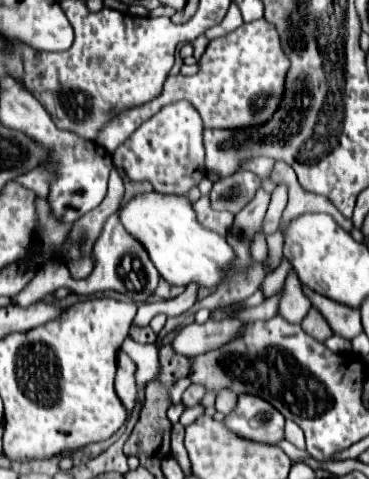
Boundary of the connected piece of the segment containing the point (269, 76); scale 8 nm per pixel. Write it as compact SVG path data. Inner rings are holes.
M267 20L243 24L235 32L209 42L199 60L197 74L169 76L157 98L111 116L109 122L99 130L97 144L113 154L139 128L141 122L149 120L153 112L159 112L173 100L189 100L199 110L205 128L243 128L245 124L263 124L269 114L273 114L273 108L277 108L277 100L281 100L287 68L289 60L285 60L285 54L279 46L279 36L273 32L271 24L267 24Z

